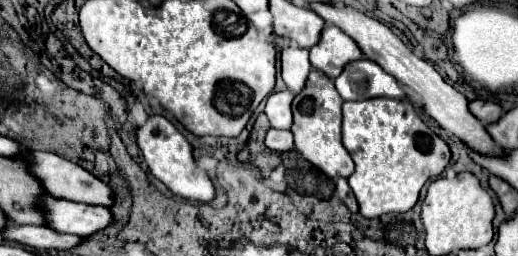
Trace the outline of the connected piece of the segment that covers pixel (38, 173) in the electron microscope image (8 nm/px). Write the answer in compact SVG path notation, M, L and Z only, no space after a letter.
M23 151L21 155L31 157L33 175L41 181L41 185L47 193L53 193L53 197L87 203L87 205L101 205L101 207L111 207L115 203L111 187L105 181L101 181L99 177L95 177L93 173L89 173L87 169L83 169L81 165L67 161L67 159L59 157L57 153L45 153L45 151Z

